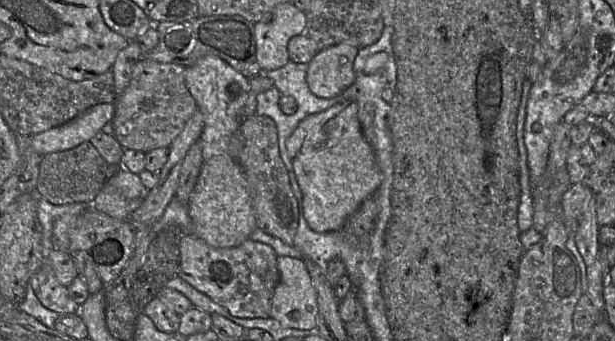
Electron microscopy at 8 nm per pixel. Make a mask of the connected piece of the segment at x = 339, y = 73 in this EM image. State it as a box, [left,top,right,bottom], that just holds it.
[307,43,358,98]

